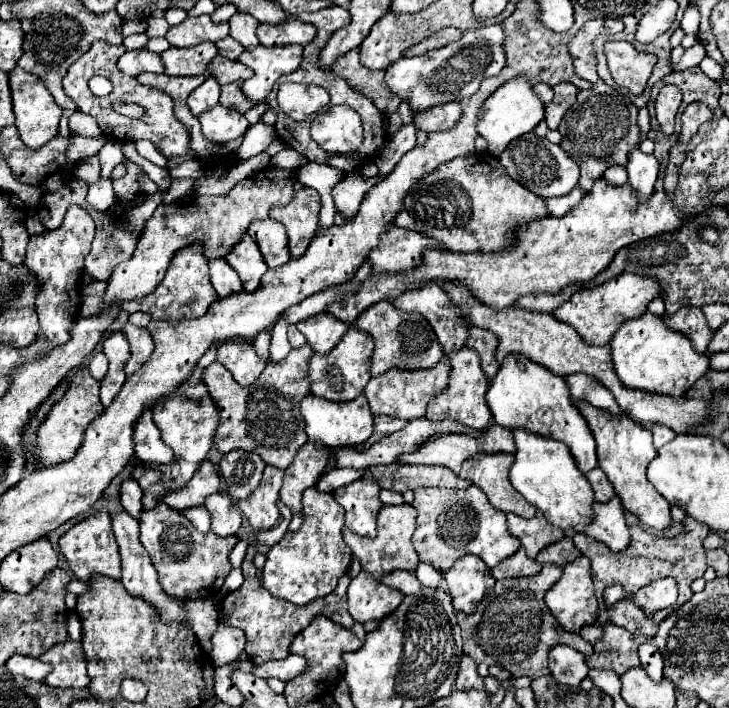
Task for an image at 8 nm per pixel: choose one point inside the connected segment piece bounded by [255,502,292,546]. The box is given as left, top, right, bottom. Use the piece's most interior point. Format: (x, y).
(270, 537)

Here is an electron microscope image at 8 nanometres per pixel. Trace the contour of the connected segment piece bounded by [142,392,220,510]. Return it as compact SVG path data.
M208 392L198 400L178 394L174 398L168 398L168 402L164 402L162 408L156 406L156 410L152 410L152 412L154 412L154 422L160 428L164 442L174 450L174 460L172 460L172 464L158 468L164 474L164 482L160 486L152 486L152 488L144 490L142 508L146 508L146 510L152 508L160 500L160 494L164 494L172 488L180 488L180 486L184 486L184 482L188 482L188 478L192 478L192 474L198 470L202 460L206 460L206 454L214 446L214 434L220 424L220 410L216 408L216 402L212 400L212 396Z

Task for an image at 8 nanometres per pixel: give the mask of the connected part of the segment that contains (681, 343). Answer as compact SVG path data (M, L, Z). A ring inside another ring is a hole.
M650 312L624 322L610 340L612 362L624 386L680 398L700 376L706 374L710 364L708 356L696 352L692 342L682 332L668 330L664 324L662 316L654 316Z

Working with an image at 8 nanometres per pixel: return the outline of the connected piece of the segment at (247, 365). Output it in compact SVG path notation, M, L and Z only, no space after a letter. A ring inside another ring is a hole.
M226 342L218 350L218 360L232 372L240 386L252 384L264 370L266 360L260 358L250 342Z

